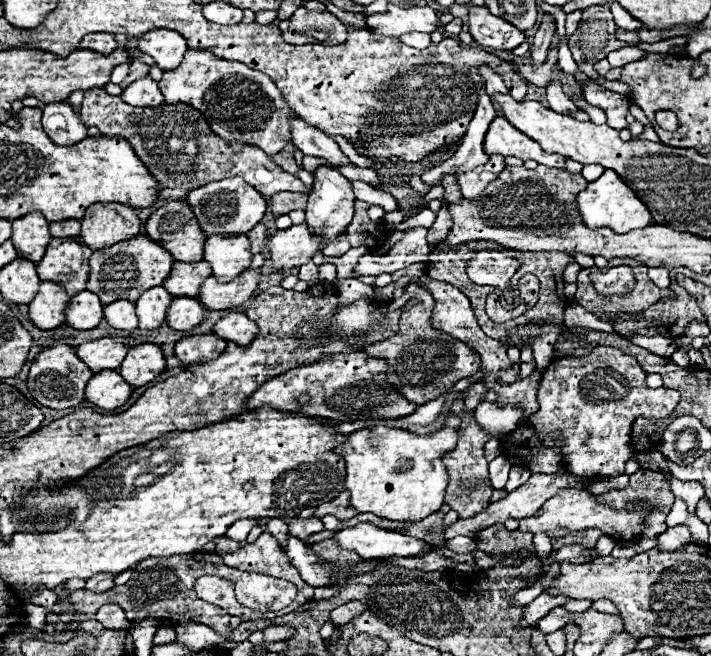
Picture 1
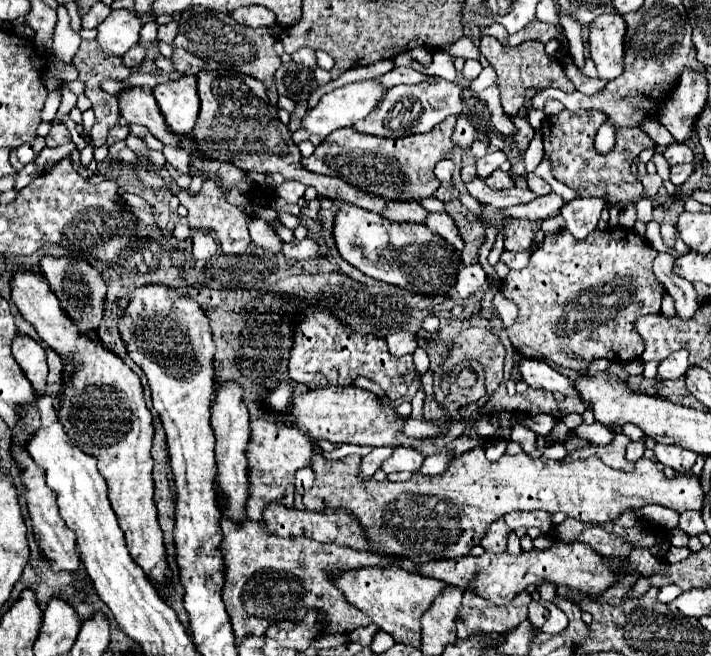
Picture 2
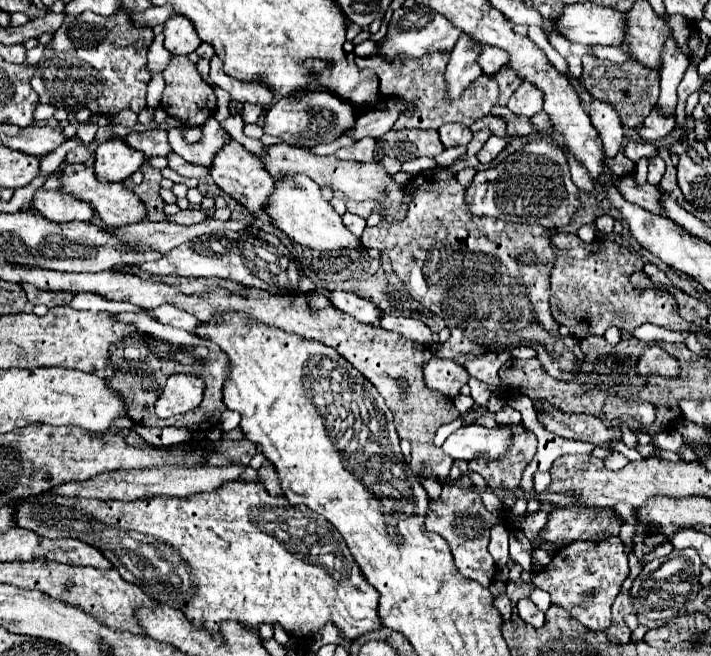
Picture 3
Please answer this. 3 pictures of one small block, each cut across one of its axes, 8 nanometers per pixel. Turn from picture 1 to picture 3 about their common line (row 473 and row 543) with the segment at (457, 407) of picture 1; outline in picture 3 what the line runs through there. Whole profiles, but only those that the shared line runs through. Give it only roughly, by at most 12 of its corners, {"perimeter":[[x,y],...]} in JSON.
{"perimeter":[[468,474],[428,506],[426,528],[450,544],[462,576],[490,588],[498,566]]}

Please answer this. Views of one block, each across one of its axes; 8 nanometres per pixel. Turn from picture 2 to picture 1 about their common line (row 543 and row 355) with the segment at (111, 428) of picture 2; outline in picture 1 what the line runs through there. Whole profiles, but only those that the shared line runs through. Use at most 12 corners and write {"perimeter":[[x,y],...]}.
{"perimeter":[[132,346],[120,366],[130,386],[144,386],[166,366],[158,346]]}

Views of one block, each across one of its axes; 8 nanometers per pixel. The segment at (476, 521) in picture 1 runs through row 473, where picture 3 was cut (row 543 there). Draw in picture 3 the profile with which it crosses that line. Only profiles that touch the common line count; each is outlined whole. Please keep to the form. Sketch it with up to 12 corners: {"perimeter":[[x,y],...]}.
{"perimeter":[[556,508],[546,538],[556,546],[620,534],[614,508]]}

